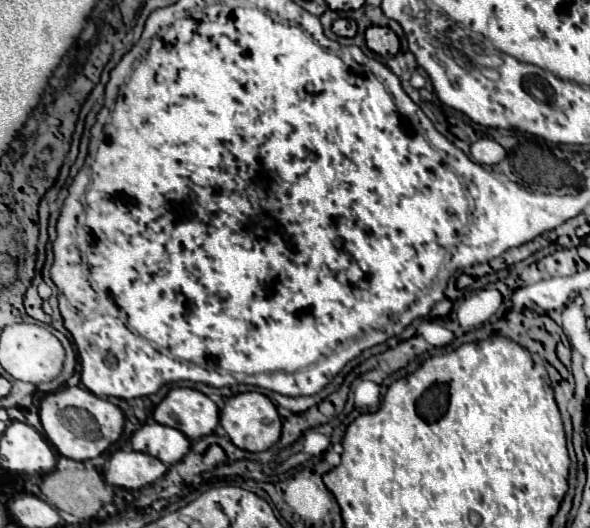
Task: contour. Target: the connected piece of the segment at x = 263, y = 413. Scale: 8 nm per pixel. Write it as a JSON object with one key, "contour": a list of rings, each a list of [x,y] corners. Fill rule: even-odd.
{"contour":[[[244,392],[244,394],[230,396],[226,400],[224,408],[220,410],[220,426],[226,430],[232,444],[238,446],[240,450],[262,452],[262,450],[268,450],[280,438],[282,420],[280,420],[280,416],[276,412],[276,406],[264,394],[260,394],[260,392]]]}

